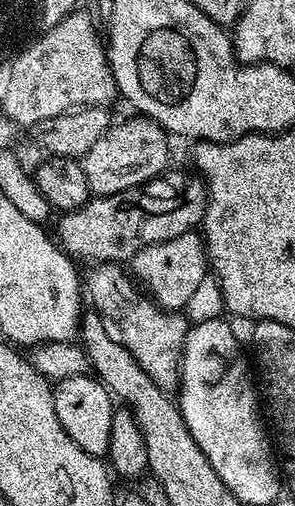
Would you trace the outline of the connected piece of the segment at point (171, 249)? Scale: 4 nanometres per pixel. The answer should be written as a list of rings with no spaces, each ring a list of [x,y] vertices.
[[[194,230],[183,232],[176,239],[146,245],[131,258],[129,267],[132,276],[148,291],[151,299],[163,309],[172,311],[186,308],[194,289],[209,271],[202,236]]]

